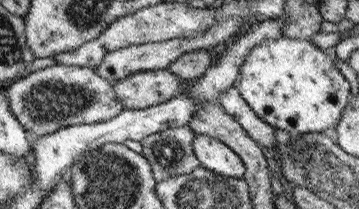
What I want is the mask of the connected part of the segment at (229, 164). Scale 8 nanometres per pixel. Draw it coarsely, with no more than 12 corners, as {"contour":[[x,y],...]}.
{"contour":[[198,133],[191,144],[204,169],[233,178],[245,174],[241,157]]}

